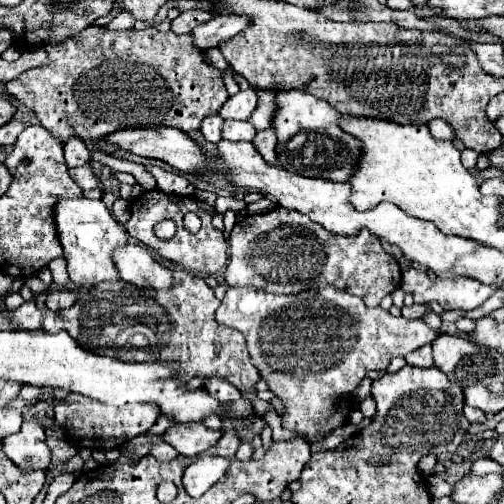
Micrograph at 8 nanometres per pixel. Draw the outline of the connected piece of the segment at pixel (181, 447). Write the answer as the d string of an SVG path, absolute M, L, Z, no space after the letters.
M201 423L193 425L173 425L163 433L163 439L173 445L185 457L197 457L221 439L221 431L207 429Z

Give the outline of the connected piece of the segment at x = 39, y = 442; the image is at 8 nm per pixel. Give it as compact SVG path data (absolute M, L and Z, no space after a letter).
M25 419L19 433L9 435L3 441L5 455L21 469L49 469L49 449L45 445L45 431L37 419Z

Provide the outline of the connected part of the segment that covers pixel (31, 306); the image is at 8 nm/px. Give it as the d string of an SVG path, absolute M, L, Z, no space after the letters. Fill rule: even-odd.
M33 299L25 301L19 309L9 313L9 323L11 323L13 329L25 329L25 331L29 331L29 329L43 329L45 321L47 321L47 313L41 311L35 305ZM43 315L45 315L45 319L43 319Z

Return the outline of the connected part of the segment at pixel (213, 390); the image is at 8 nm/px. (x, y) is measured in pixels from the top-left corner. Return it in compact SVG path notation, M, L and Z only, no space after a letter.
M209 379L209 381L205 383L205 389L207 389L217 401L221 401L221 403L231 403L231 401L237 401L237 399L241 397L239 389L233 387L231 383L223 381L223 379Z

